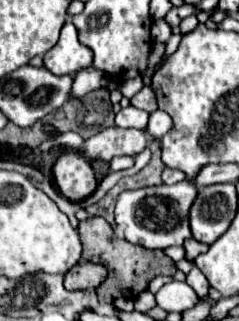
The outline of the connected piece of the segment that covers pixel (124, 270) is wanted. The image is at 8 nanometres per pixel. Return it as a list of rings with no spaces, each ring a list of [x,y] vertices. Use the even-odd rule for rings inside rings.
[[[90,216],[90,218],[82,220],[76,230],[78,230],[78,236],[82,240],[82,248],[84,248],[82,258],[108,268],[108,278],[96,288],[96,296],[98,296],[100,304],[110,304],[114,298],[120,298],[120,296],[134,300],[140,292],[146,290],[148,282],[154,276],[160,276],[160,274],[172,276],[176,272],[176,268],[172,268],[174,262],[162,250],[152,252],[152,250],[140,248],[136,244],[128,244],[126,240],[122,240],[114,234],[114,230],[110,228],[110,224],[104,218]]]

